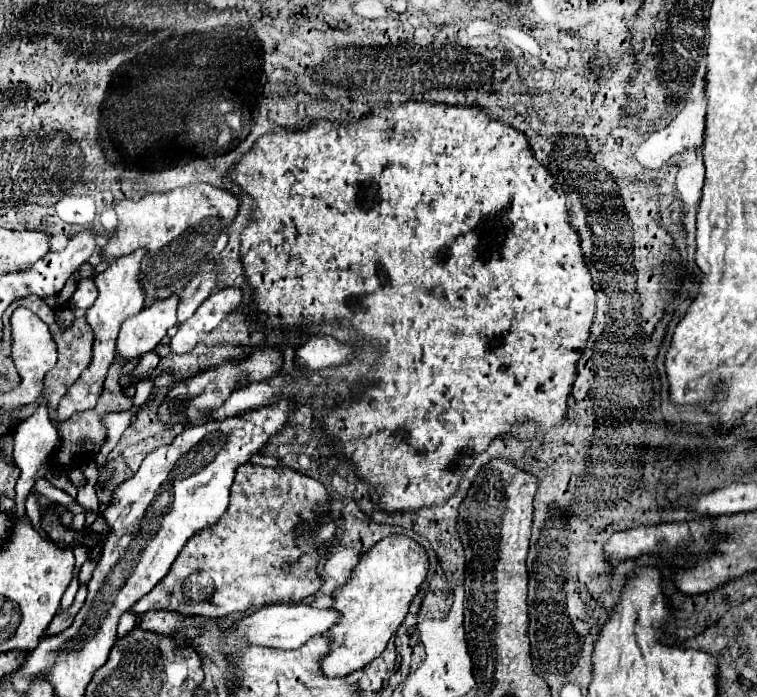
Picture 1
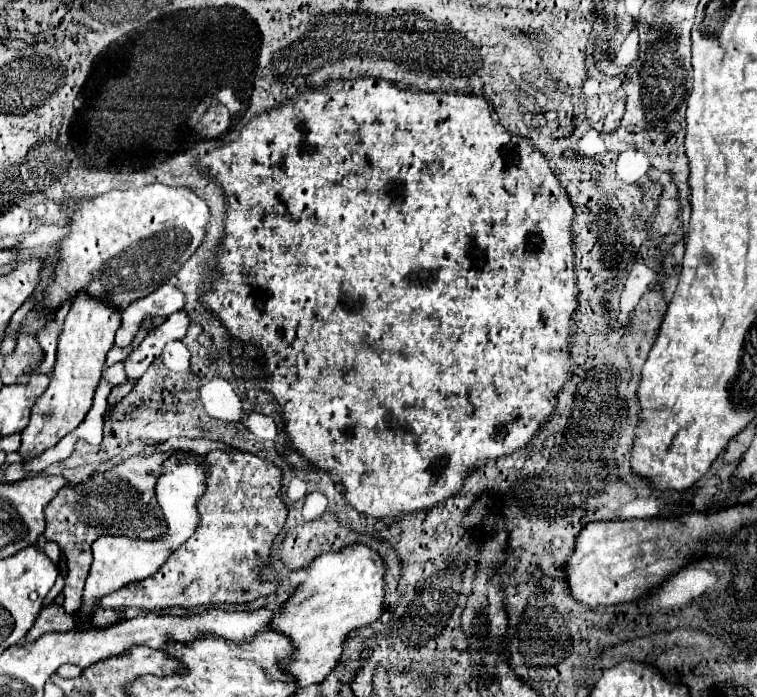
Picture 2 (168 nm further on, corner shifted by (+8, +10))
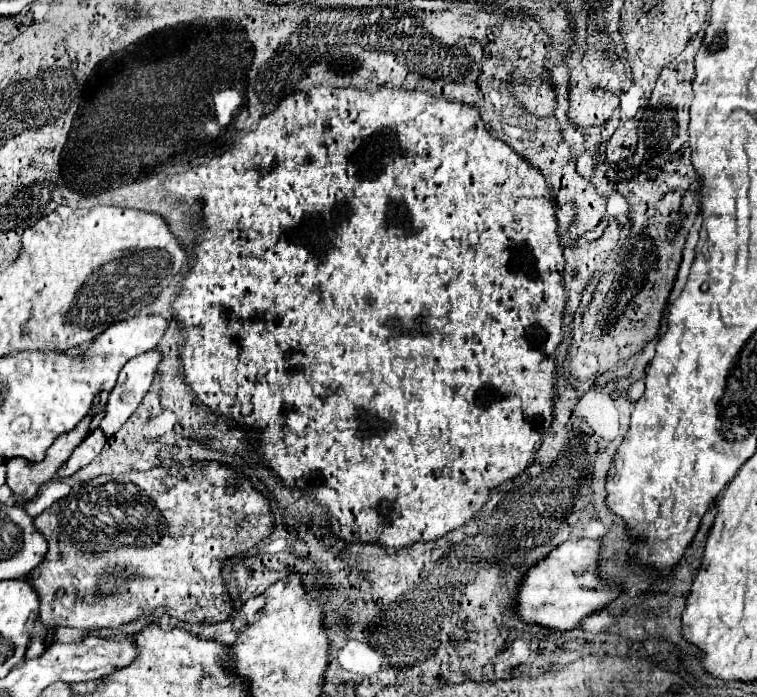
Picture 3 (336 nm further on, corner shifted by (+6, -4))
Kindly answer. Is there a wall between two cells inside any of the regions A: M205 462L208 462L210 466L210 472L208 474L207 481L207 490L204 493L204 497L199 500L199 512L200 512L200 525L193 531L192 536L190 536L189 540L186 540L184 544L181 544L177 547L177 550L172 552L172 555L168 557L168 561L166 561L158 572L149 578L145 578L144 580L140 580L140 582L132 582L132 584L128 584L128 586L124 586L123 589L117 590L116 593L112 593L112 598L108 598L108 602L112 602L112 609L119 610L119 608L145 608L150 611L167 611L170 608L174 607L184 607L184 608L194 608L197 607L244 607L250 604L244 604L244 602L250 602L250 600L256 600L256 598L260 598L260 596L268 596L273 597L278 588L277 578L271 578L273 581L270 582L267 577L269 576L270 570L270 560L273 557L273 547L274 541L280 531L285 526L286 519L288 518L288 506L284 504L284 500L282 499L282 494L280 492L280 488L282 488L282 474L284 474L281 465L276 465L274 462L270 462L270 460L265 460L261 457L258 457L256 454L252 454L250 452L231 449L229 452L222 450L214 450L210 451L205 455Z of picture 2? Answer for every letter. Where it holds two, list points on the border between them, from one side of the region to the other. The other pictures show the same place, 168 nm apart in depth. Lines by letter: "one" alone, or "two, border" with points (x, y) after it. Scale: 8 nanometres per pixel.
A: one

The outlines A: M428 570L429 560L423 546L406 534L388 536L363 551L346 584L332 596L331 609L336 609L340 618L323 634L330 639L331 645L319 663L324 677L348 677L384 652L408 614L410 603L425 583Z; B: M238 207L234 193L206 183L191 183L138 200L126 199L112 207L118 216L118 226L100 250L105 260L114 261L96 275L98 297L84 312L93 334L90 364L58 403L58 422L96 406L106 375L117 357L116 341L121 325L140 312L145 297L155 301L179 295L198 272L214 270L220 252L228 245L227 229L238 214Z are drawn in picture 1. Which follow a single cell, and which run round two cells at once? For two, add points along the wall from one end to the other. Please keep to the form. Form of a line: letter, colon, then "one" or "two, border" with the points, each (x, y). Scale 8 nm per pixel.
A: one
B: two, border (114, 260), (134, 250), (144, 252), (139, 263), (138, 282), (145, 296)

